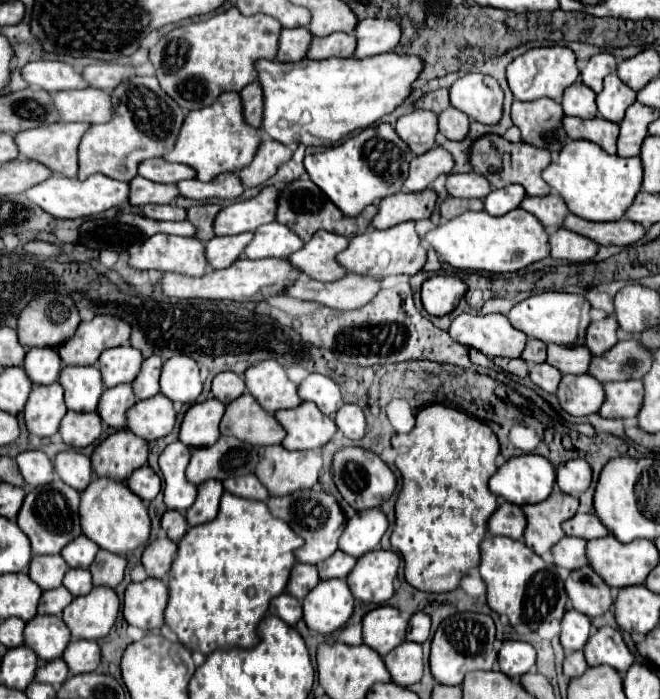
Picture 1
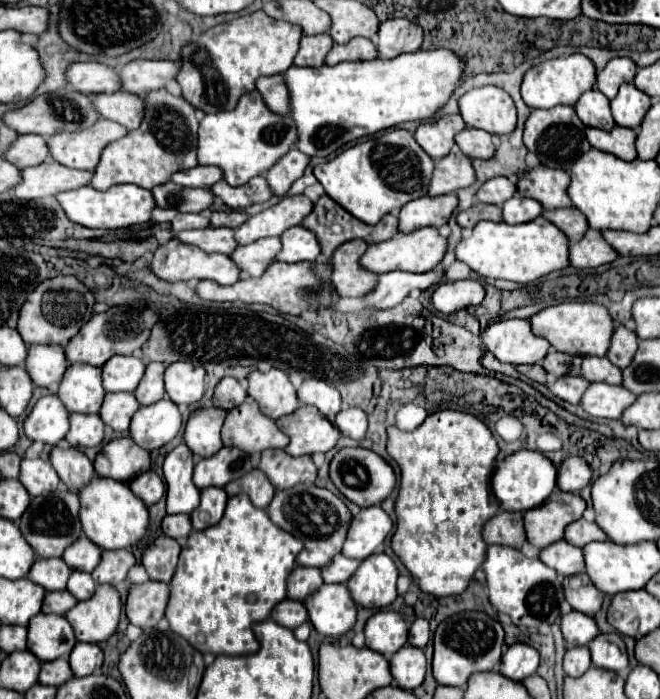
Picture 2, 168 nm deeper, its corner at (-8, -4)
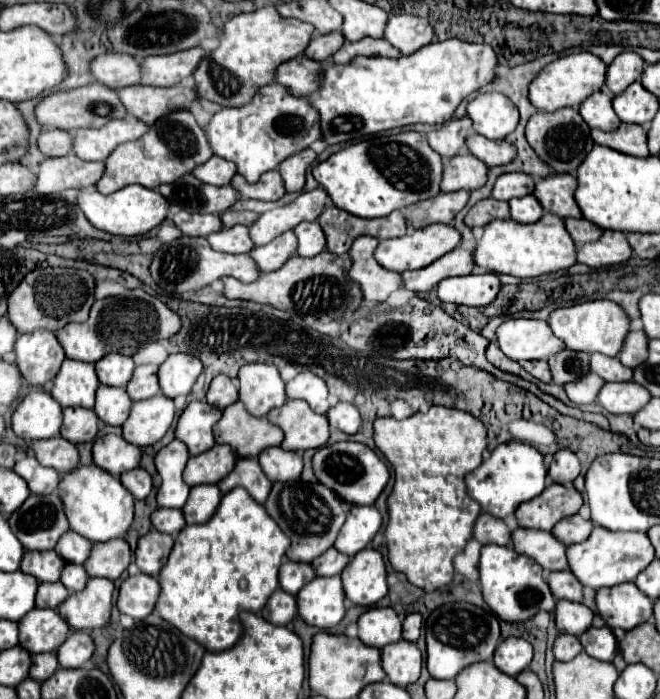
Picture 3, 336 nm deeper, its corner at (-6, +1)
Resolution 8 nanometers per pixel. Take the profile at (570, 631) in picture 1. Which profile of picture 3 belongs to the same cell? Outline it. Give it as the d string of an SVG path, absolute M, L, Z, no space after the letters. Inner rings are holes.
M559 600L555 608L555 622L559 634L571 634L571 636L581 636L593 620L593 612L585 604L569 602L569 600Z

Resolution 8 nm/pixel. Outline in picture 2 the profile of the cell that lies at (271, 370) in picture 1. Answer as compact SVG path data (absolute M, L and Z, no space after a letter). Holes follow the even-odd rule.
M271 369L267 373L251 371L249 377L249 397L257 401L263 415L271 419L279 419L283 415L293 413L299 407L299 399L295 387L289 377L281 369Z

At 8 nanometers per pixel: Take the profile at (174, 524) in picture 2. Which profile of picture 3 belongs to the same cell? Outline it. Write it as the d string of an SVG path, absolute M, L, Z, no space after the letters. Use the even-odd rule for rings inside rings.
M157 508L151 514L151 522L159 532L165 534L179 534L179 530L183 530L185 526L185 518L181 510L173 510L173 508Z

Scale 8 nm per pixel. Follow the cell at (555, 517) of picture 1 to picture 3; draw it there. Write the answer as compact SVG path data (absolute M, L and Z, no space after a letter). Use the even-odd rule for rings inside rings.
M551 484L531 502L523 502L515 512L515 518L521 528L551 532L559 520L577 514L581 504L583 496L575 488Z

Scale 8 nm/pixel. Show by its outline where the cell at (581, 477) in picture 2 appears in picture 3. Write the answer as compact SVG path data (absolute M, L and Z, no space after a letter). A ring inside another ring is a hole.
M557 450L549 466L549 476L557 484L571 484L581 472L581 462L571 450Z

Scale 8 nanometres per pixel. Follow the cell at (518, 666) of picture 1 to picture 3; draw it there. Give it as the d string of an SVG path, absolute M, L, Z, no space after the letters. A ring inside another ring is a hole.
M507 638L495 650L493 662L501 672L517 676L521 670L525 670L531 664L531 658L533 658L533 646L527 640Z

